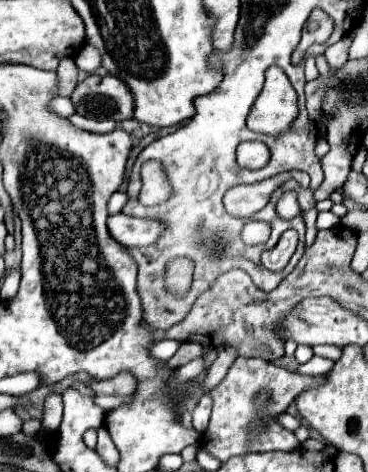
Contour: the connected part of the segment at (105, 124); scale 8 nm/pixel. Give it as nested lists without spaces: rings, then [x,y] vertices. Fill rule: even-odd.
[[[75,113],[71,119],[69,119],[75,127],[79,129],[85,129],[85,131],[91,131],[91,133],[109,133],[115,129],[115,123],[111,119],[87,119],[79,113]]]

